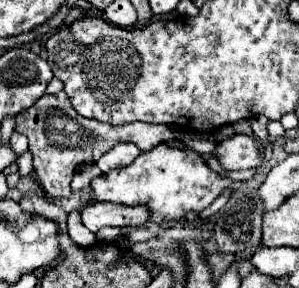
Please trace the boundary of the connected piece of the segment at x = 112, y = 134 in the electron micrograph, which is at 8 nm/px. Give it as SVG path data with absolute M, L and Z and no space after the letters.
M64 91L54 95L44 95L32 105L32 109L26 109L24 113L18 113L16 117L16 131L26 135L30 141L30 153L34 157L34 171L36 179L40 181L42 189L50 197L70 197L70 181L74 171L80 165L96 163L106 151L110 151L116 143L132 141L144 149L152 149L160 143L176 139L176 131L168 125L158 123L126 123L120 127L100 123L96 119L86 119L76 113L72 103L68 101L68 95Z

